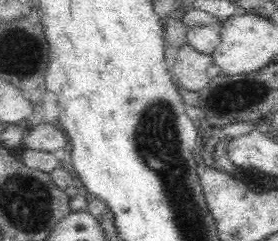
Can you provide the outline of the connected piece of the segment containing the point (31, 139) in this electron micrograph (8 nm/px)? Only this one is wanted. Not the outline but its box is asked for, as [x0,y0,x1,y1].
[21,122,67,153]

